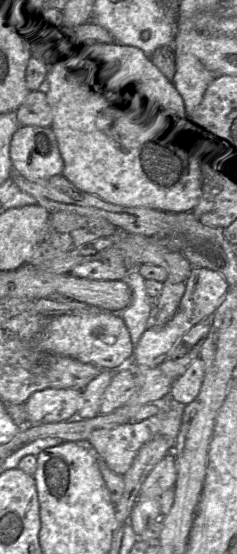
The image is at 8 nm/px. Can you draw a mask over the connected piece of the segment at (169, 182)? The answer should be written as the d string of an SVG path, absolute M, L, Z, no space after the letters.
M111 44L71 52L52 61L47 83L42 90L46 92L46 100L52 111L51 128L64 163L61 176L78 189L94 194L107 202L127 207L144 207L164 212L191 212L197 206L201 198L201 168L189 121L184 115L182 102L171 82L166 80L142 50L133 46Z

